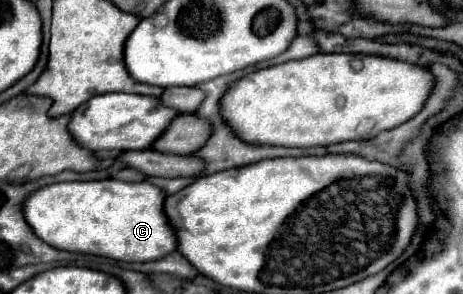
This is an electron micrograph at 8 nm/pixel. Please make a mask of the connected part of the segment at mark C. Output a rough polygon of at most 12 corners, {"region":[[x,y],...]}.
{"region":[[54,183],[24,203],[52,247],[116,261],[176,251],[166,193]]}

